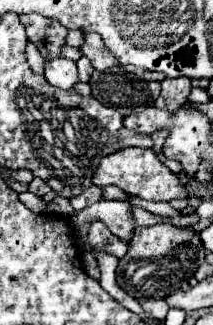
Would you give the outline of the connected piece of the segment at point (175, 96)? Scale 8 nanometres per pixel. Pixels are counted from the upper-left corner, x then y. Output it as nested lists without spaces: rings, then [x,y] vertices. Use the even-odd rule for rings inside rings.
[[[185,77],[179,79],[165,79],[161,83],[161,95],[155,101],[155,107],[163,107],[167,111],[177,111],[179,105],[183,105],[187,101],[187,95],[191,91],[191,81]]]

